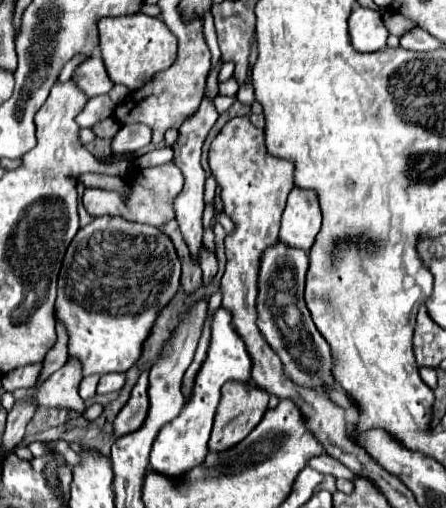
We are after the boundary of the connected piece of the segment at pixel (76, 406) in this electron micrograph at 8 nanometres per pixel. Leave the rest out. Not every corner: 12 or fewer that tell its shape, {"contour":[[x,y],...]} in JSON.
{"contour":[[70,359],[36,393],[38,405],[82,415],[80,363]]}

